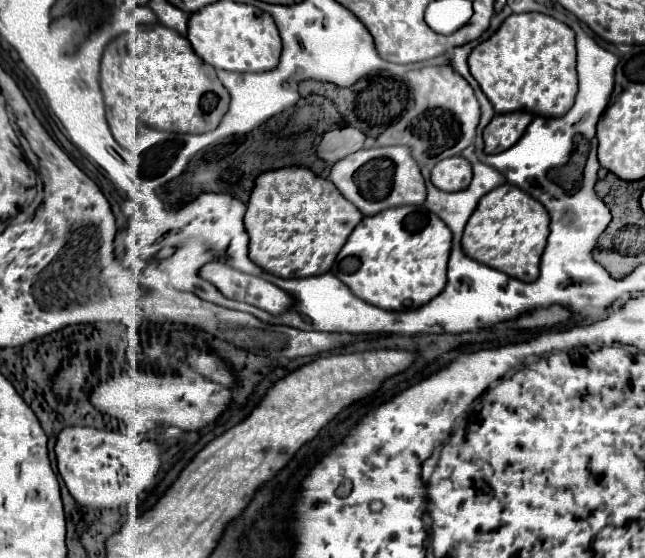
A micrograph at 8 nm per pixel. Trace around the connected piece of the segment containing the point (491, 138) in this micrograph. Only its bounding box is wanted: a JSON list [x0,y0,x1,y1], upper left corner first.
[483,112,533,154]

